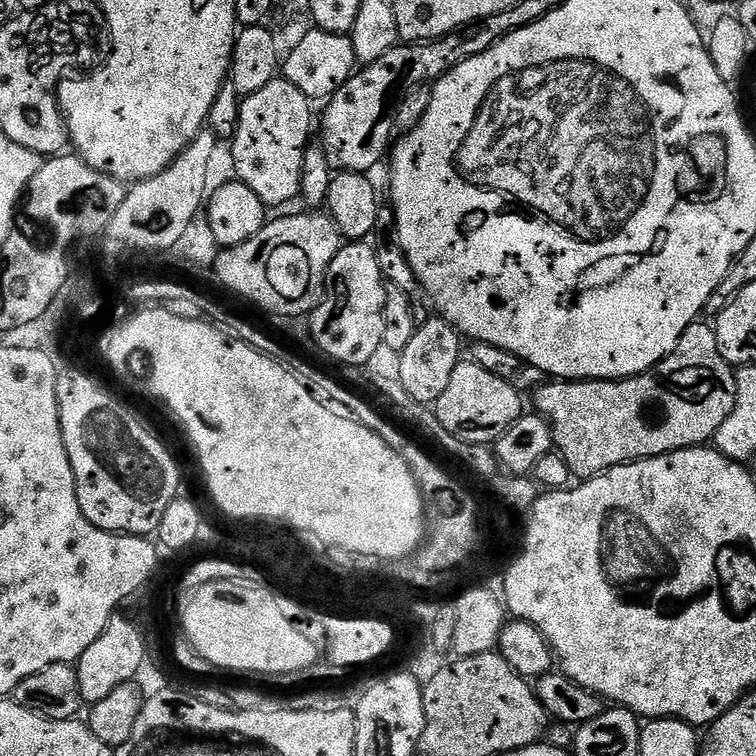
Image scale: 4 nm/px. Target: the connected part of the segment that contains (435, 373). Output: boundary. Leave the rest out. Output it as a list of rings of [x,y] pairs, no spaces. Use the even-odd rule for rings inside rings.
[[[429,318],[425,324],[417,327],[414,338],[410,338],[410,342],[406,345],[406,350],[398,353],[400,360],[398,379],[413,405],[432,406],[438,398],[442,398],[442,393],[446,391],[446,385],[450,383],[454,370],[462,363],[460,343],[462,343],[460,333],[446,319]]]

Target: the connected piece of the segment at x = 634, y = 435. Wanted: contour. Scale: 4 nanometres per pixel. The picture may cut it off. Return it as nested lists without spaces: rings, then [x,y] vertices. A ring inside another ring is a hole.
[[[697,322],[689,326],[686,334],[678,342],[678,346],[669,354],[661,364],[651,368],[641,376],[632,376],[629,380],[566,380],[563,382],[544,382],[536,392],[535,411],[543,416],[552,426],[552,442],[555,451],[560,453],[560,457],[570,466],[573,477],[587,478],[590,476],[601,476],[604,472],[609,472],[614,466],[619,464],[631,464],[634,460],[649,460],[651,456],[664,456],[667,452],[677,452],[683,448],[698,448],[707,445],[715,437],[716,432],[730,418],[730,414],[736,405],[736,372],[733,365],[722,358],[718,350],[718,338],[716,329],[711,323]]]

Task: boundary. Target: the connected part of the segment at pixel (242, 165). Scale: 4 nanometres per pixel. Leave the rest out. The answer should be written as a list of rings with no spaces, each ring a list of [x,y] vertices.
[[[283,78],[271,80],[262,90],[252,96],[243,97],[240,105],[240,121],[236,135],[230,141],[232,147],[232,160],[236,163],[236,172],[239,183],[250,186],[258,198],[269,209],[276,208],[279,204],[288,204],[292,199],[300,196],[300,183],[302,182],[302,162],[304,150],[309,147],[308,135],[314,132],[314,116],[312,120],[313,101],[308,99],[298,86]]]

